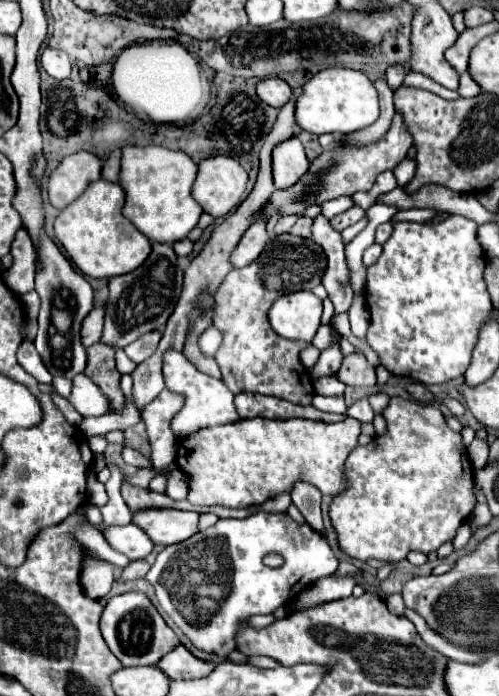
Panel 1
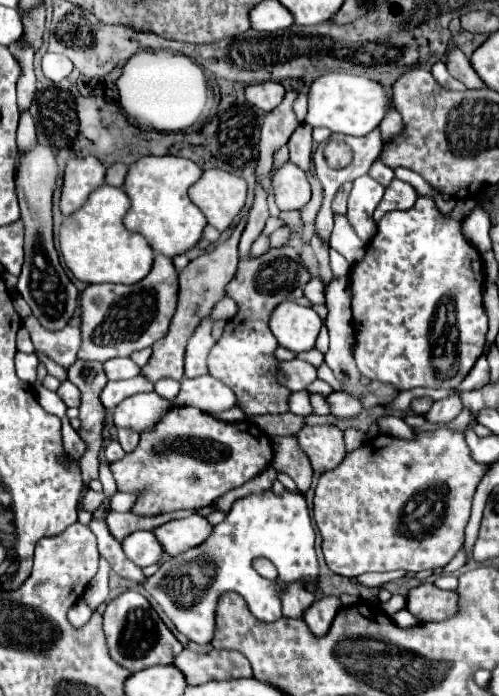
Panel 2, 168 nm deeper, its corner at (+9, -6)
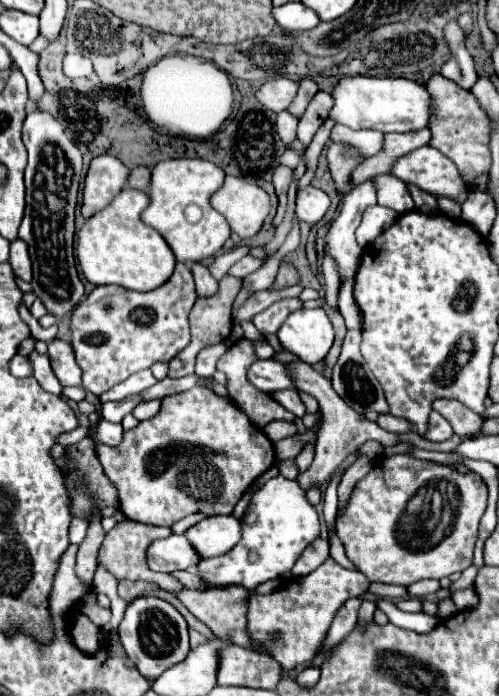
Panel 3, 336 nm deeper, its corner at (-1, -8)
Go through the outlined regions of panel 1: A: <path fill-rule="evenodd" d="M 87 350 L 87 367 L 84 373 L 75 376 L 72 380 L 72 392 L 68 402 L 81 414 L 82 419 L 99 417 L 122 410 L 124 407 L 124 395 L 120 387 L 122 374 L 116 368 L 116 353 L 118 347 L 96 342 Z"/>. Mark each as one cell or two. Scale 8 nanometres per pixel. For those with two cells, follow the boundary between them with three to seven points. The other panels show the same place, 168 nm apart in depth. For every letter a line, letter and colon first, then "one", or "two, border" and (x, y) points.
A: two, border (83, 374), (110, 399), (114, 410)

